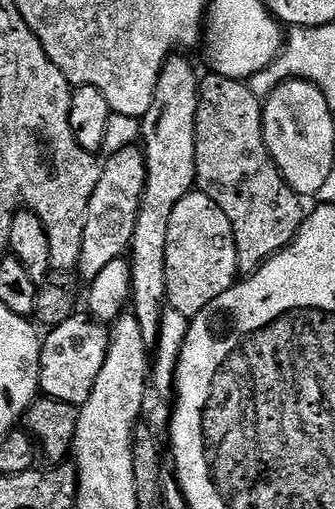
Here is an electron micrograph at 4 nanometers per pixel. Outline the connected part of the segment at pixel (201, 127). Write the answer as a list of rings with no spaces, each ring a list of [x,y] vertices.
[[[213,72],[207,73],[201,79],[200,89],[198,91],[198,111],[196,112],[196,176],[194,181],[197,189],[204,196],[208,196],[212,201],[224,211],[224,216],[228,216],[228,224],[232,224],[232,236],[236,240],[236,256],[238,257],[238,269],[243,275],[249,276],[254,271],[259,270],[269,258],[274,254],[279,254],[286,245],[298,235],[298,230],[302,226],[304,209],[302,210],[303,195],[289,186],[284,180],[282,173],[278,171],[278,165],[270,158],[268,148],[264,144],[262,135],[262,107],[263,99],[252,96],[249,85],[245,81],[237,78],[225,78]]]

